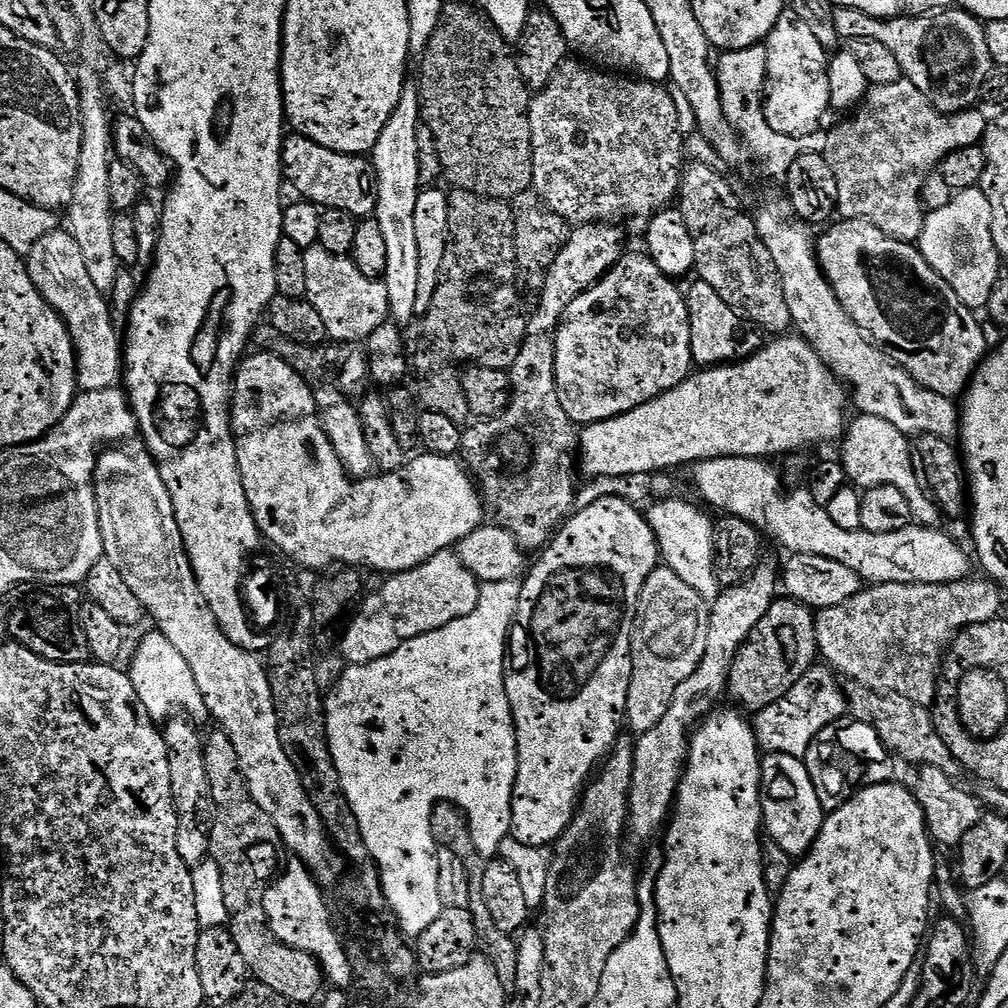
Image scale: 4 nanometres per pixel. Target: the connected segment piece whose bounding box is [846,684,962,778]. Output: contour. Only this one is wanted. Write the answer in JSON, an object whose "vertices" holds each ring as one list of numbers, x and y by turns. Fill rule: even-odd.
{"vertices":[[852,684,846,695,851,719,866,722,866,726,874,729,884,747,897,761,905,760,908,764,916,764,915,766,937,767,942,773,953,778,961,775,960,763,956,761,954,754,950,754,946,742,942,742,932,721,931,711,925,705,910,702,910,698,875,692,860,684]]}

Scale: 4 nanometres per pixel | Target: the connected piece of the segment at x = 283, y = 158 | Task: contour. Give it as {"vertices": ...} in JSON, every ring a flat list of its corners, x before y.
{"vertices":[[299,134,285,135,284,145,280,151,280,167,284,169,285,181,297,192,297,197,303,198,309,204,315,204,317,209,342,210,357,218,368,218,376,211,378,202,378,182,376,172,372,169,371,159,351,152,335,152,310,138]]}

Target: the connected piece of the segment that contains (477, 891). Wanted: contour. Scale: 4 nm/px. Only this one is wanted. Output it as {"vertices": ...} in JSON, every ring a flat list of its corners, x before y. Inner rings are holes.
{"vertices":[[440,803,433,808,433,816,430,818,430,826,433,830,433,836,439,847,450,850,465,868,465,874,469,880,470,902,467,908,474,918,476,927,476,939,478,941,478,952,483,959,494,966,494,974,498,974,498,982,506,986,514,982,514,974,518,974,518,950,517,941,509,933,498,930,494,918,490,918,490,909,486,906,486,898,482,894,482,878,484,877,484,866,486,861,479,856,474,848,474,840,470,836,470,826,467,824,467,818,459,808,453,804]]}

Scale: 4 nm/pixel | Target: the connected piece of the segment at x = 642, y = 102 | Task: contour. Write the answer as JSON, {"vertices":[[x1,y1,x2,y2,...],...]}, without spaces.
{"vertices":[[569,58,558,66,554,78,543,90,531,97,529,106,530,135,533,138,533,178,531,187,544,201,554,214,558,214,569,225,579,226,581,224,595,224,607,221,607,216,616,216,619,212,625,212,632,219,632,224,640,230,647,229,649,220,657,212,665,211,677,199,680,190,680,180,683,176,684,144,686,138,681,134,679,127,678,111,669,89,664,84,651,84,648,80,629,78,624,74,613,74,608,70,601,70,596,66,589,66,579,59]]}

